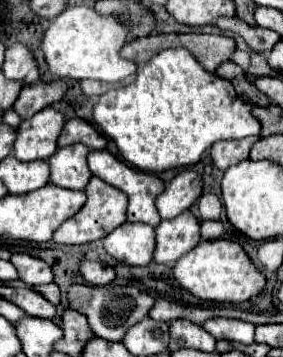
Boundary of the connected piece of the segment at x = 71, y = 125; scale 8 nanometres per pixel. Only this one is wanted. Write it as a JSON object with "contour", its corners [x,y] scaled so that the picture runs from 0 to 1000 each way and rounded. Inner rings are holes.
{"contour":[[[258,328],[223,356],[223,373],[208,384],[208,412],[237,412],[258,401],[293,401],[314,417],[371,417],[378,389],[322,345],[293,339],[279,328]],[[300,395],[343,395],[343,401],[300,401]]]}

